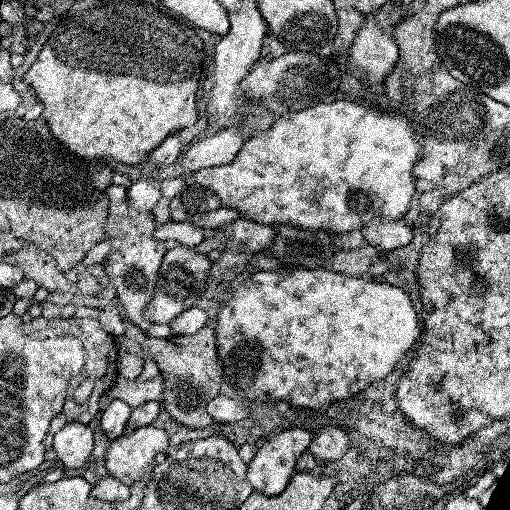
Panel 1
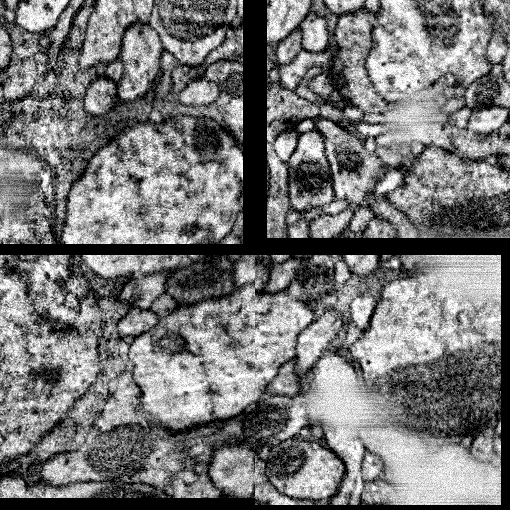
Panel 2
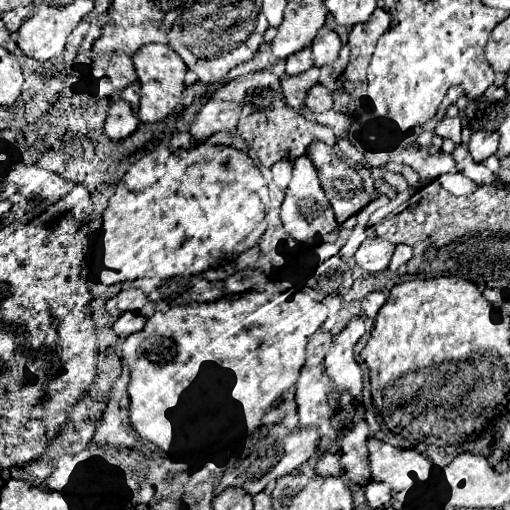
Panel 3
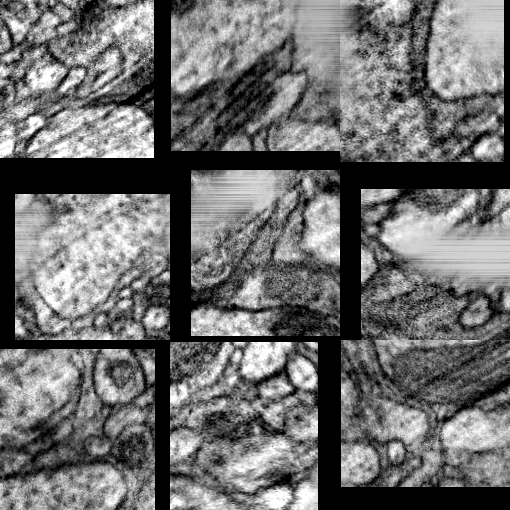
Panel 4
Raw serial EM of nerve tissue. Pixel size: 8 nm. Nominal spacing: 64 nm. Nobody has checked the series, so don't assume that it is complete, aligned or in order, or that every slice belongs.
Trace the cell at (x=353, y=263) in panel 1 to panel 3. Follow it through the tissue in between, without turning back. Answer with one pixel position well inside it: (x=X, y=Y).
(x=132, y=299)

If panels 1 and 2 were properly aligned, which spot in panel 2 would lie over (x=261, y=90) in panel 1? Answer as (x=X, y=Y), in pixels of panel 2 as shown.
(x=304, y=396)

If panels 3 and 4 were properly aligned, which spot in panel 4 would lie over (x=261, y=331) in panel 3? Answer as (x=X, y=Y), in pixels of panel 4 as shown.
(x=75, y=503)

